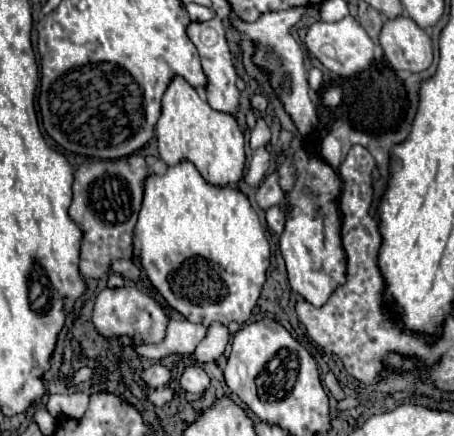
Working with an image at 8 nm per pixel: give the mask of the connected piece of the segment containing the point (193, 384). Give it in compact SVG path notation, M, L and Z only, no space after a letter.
M187 365L185 371L183 371L183 375L181 375L181 379L179 379L179 383L181 383L183 391L201 395L209 387L209 377L207 377L207 373L201 367Z

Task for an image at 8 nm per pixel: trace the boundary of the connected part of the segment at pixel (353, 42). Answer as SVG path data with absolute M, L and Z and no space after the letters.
M347 15L345 19L335 21L335 23L315 21L307 29L305 45L307 45L309 53L313 53L337 77L351 77L355 73L367 69L373 61L373 41L367 35L367 31L359 25L359 21L351 15Z

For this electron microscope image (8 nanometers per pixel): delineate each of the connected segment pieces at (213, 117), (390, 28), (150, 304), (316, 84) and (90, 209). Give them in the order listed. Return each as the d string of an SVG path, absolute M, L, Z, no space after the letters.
M175 75L161 101L161 117L155 125L157 149L167 165L189 159L205 181L211 185L235 185L245 169L245 137L231 113L219 113L207 105L199 89L191 87L183 77Z
M405 15L387 19L379 33L379 43L393 69L419 73L433 61L429 35Z
M119 287L119 289L103 289L93 307L93 323L105 337L131 335L137 311L145 309L155 323L167 323L161 307L149 297L143 295L137 287Z
M311 67L309 69L309 85L311 85L311 89L315 91L315 93L319 93L321 89L323 89L323 73L321 73L321 69L317 69L317 67Z
M139 153L115 159L115 161L89 161L81 163L75 169L73 179L73 203L69 207L69 217L79 225L83 225L83 243L79 253L79 269L83 279L101 279L109 271L109 263L115 259L131 259L133 257L133 229L137 223L137 213L141 209L143 199L143 181L149 175L147 163Z

